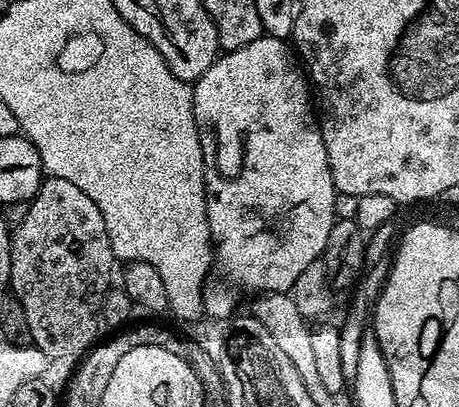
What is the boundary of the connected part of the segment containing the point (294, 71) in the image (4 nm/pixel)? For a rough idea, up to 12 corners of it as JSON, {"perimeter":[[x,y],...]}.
{"perimeter":[[263,34],[192,87],[214,263],[291,292],[337,189],[305,68]]}

